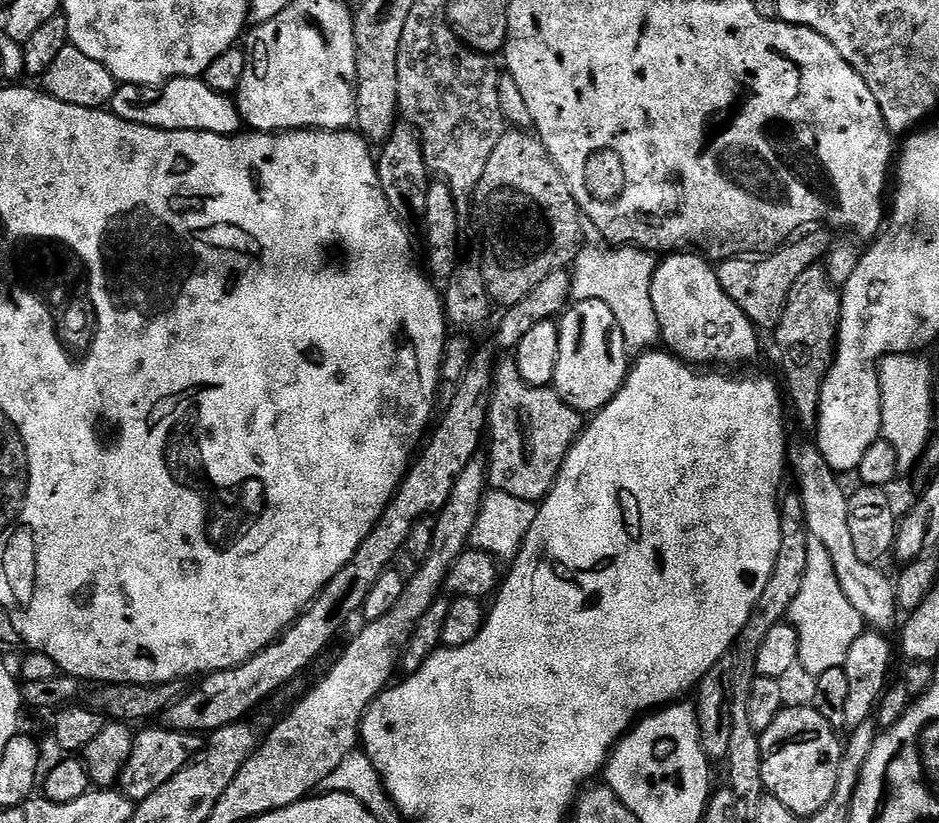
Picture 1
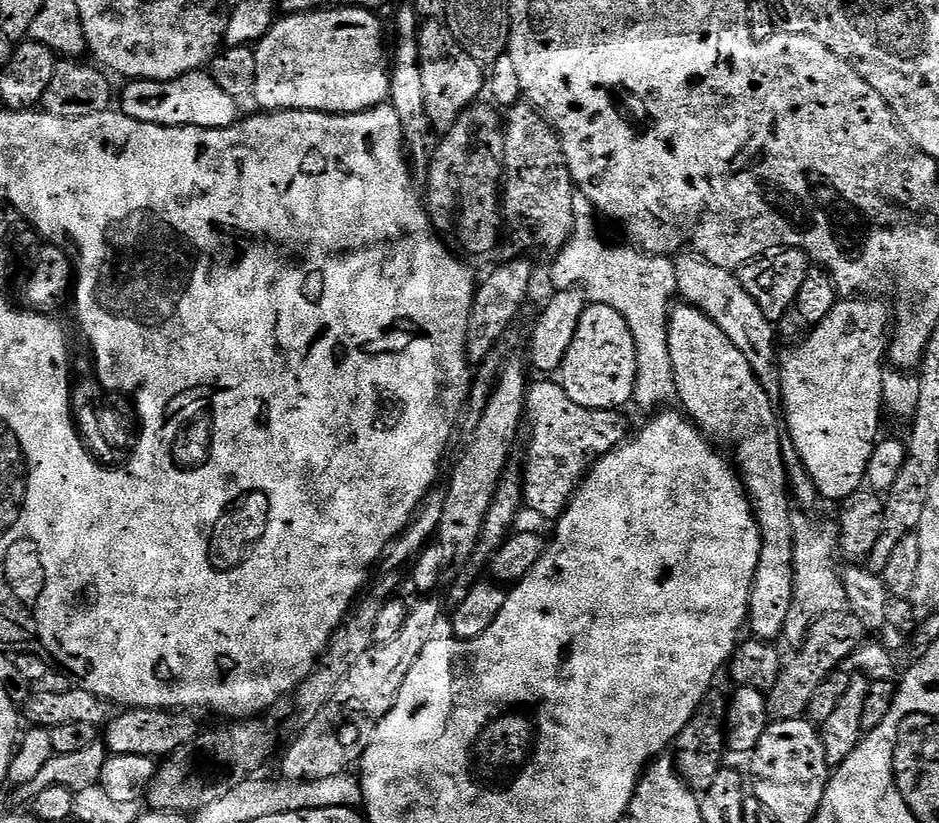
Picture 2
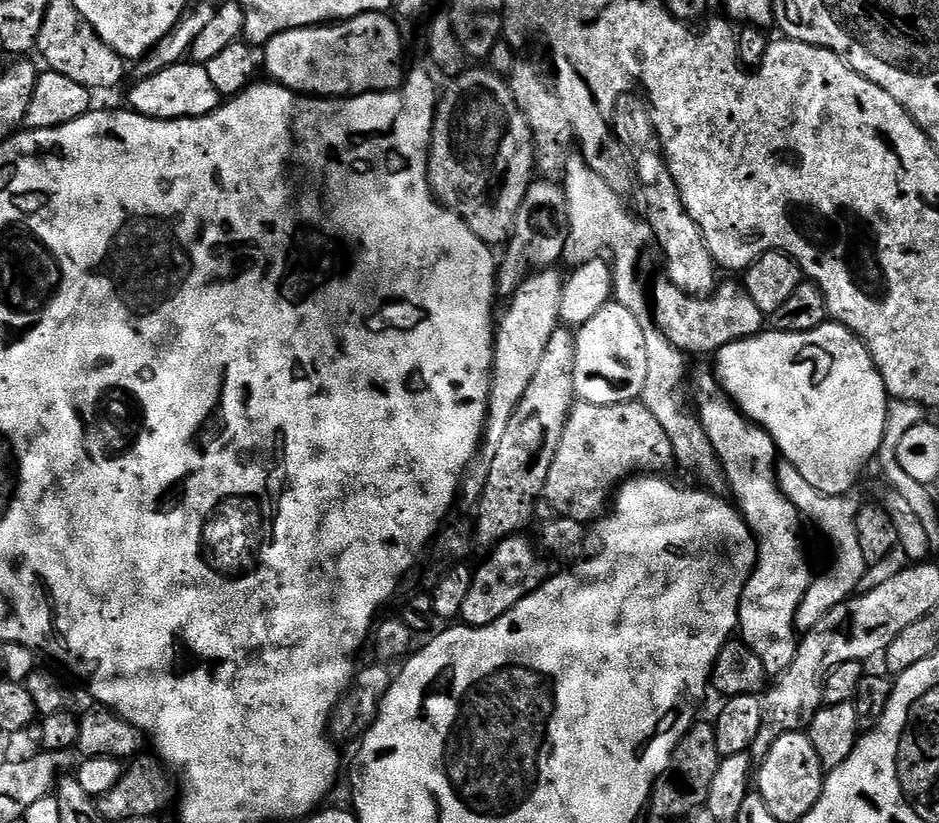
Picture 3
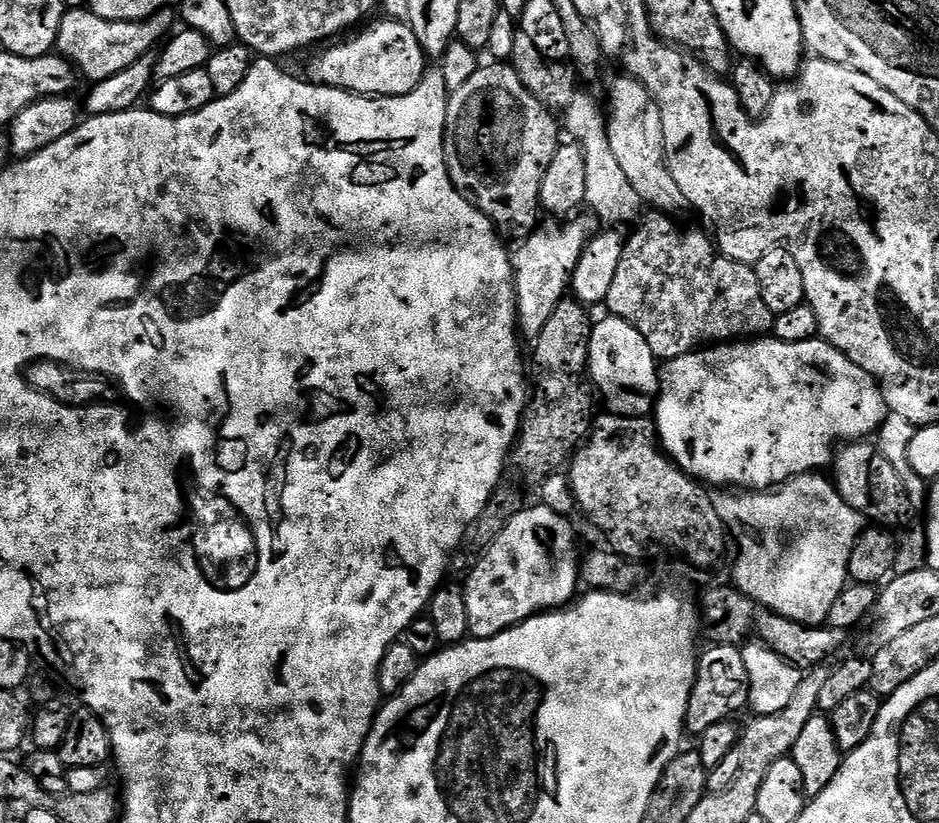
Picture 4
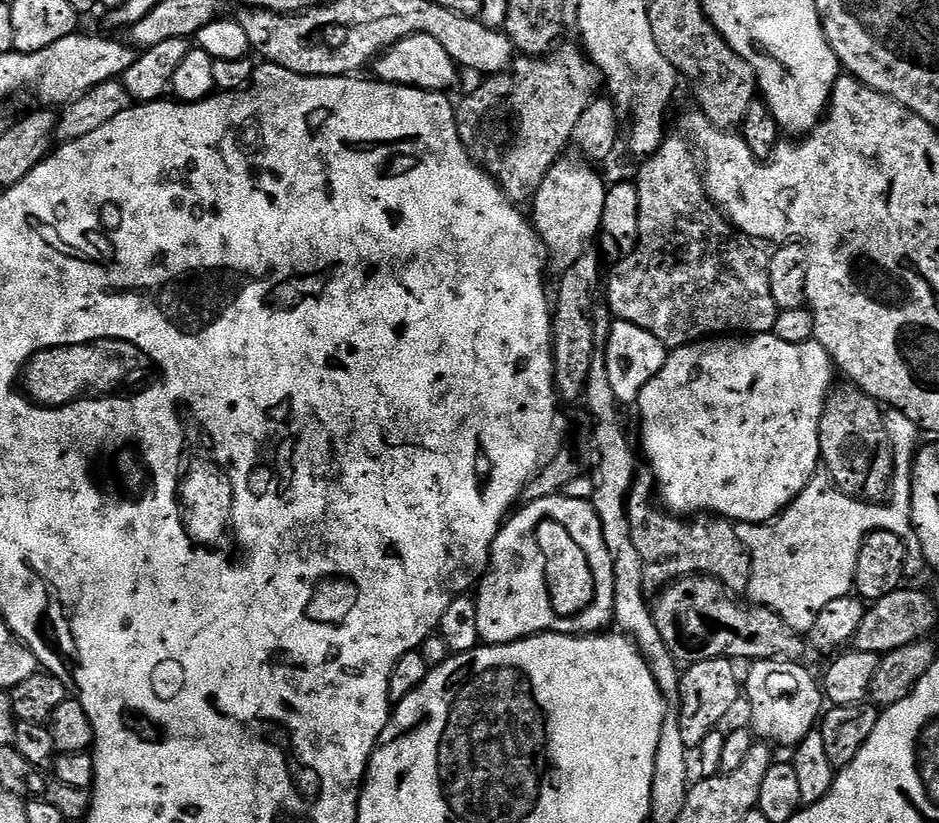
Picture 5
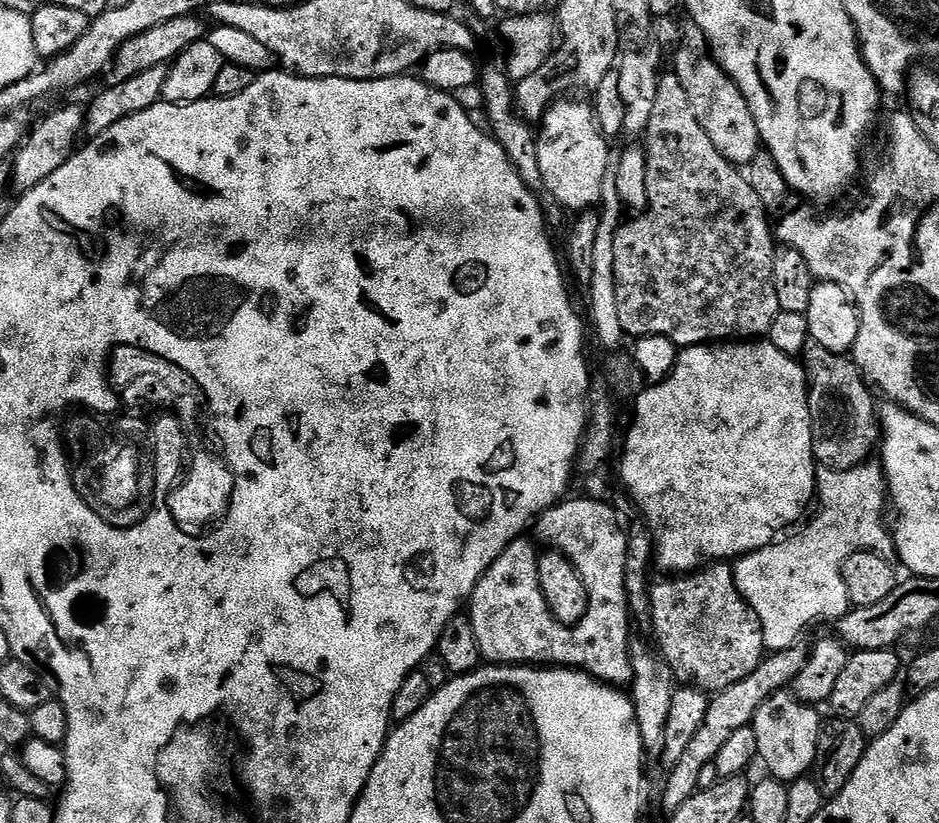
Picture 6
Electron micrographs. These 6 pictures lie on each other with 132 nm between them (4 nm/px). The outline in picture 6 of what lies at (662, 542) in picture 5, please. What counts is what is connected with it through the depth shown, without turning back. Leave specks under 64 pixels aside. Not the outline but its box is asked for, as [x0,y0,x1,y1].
[650,562,766,694]

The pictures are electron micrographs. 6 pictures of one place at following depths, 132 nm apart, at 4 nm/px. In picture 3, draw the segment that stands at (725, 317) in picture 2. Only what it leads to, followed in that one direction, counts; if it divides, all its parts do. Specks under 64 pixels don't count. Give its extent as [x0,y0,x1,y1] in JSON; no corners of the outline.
[641,177,718,296]

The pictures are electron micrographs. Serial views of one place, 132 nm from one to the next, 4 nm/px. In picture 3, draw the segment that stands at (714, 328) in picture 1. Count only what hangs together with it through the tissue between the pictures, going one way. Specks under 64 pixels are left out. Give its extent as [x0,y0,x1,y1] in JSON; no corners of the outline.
[696,372,814,678]

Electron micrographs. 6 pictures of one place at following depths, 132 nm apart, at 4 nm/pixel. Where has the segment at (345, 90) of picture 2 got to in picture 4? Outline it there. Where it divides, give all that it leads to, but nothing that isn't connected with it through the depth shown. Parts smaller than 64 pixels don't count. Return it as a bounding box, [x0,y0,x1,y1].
[311,20,430,96]

